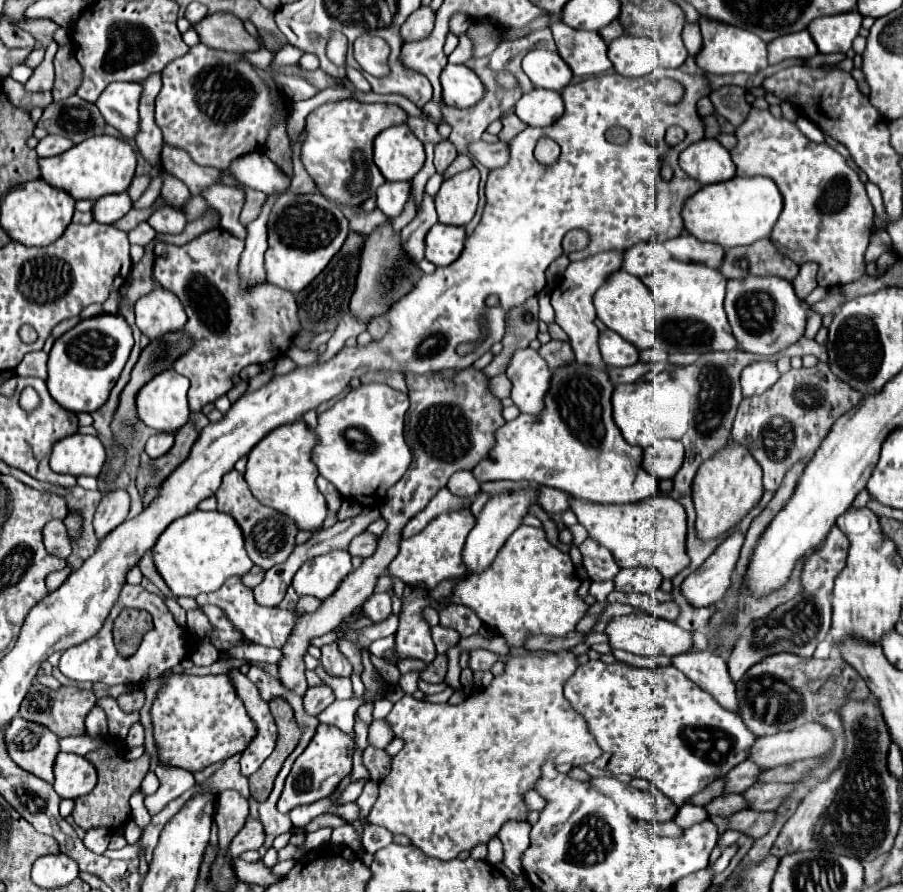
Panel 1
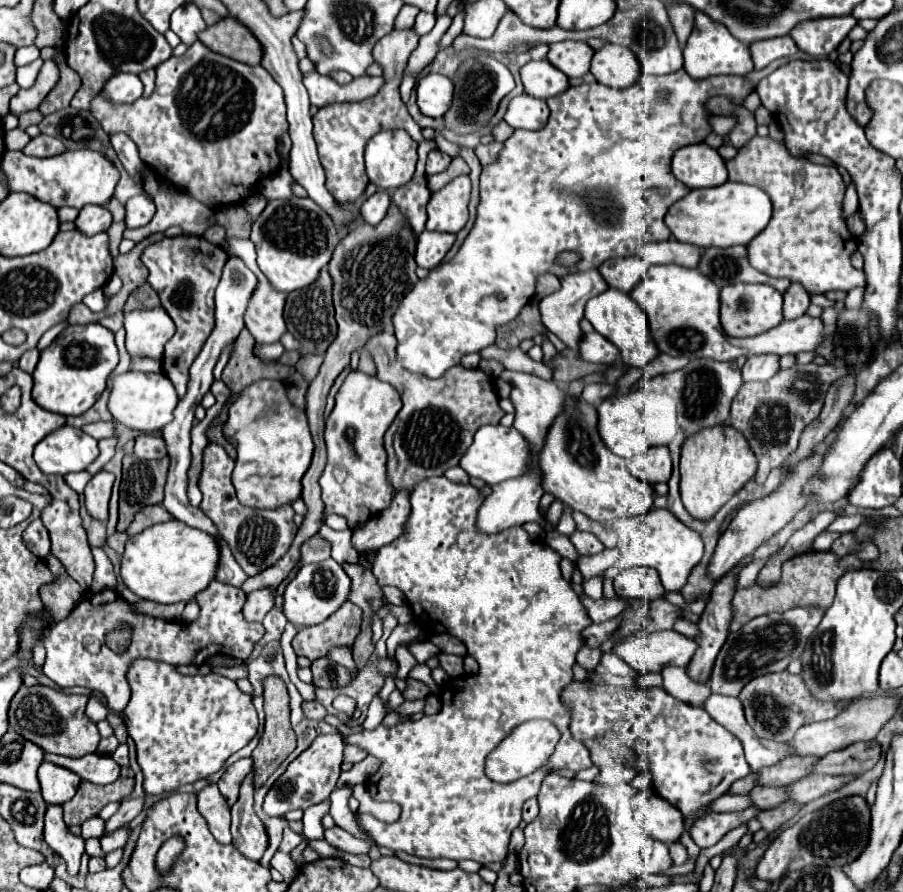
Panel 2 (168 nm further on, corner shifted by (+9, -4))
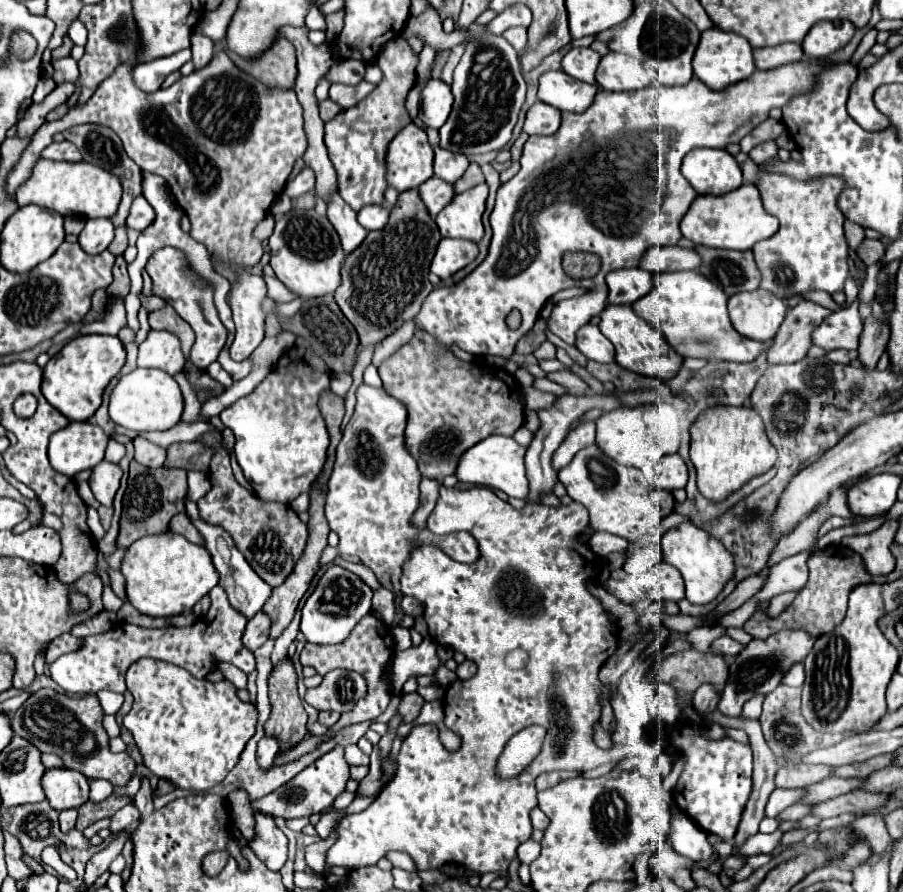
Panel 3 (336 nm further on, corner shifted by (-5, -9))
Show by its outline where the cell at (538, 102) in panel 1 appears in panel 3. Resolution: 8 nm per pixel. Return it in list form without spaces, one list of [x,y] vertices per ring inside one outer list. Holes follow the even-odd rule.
[[[536,102],[528,110],[526,122],[524,122],[524,132],[528,136],[550,136],[558,128],[560,128],[560,112],[550,104]]]

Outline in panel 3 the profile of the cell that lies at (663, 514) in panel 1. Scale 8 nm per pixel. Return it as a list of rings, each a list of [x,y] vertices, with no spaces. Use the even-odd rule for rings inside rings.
[[[684,522],[678,528],[664,532],[660,538],[660,544],[664,550],[664,560],[680,570],[684,584],[686,584],[686,598],[692,604],[710,604],[724,590],[726,582],[734,578],[732,554],[724,548],[720,540],[706,534],[692,522]]]

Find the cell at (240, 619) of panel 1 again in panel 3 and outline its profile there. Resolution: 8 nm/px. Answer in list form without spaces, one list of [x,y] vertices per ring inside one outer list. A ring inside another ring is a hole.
[[[220,586],[210,590],[210,599],[211,606],[208,613],[188,628],[168,626],[168,628],[150,630],[120,622],[118,628],[112,628],[104,634],[88,636],[84,638],[84,646],[78,652],[70,652],[54,660],[48,666],[48,674],[66,692],[78,692],[78,694],[94,694],[98,690],[112,690],[124,694],[126,692],[124,674],[128,666],[146,656],[186,668],[194,678],[204,678],[214,668],[214,660],[230,662],[238,666],[242,672],[250,674],[256,668],[256,660],[254,654],[242,646],[242,630],[248,620],[230,610],[226,592]]]

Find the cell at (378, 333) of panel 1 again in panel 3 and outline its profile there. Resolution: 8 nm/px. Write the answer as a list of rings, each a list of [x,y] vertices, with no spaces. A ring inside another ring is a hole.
[[[418,332],[412,342],[404,344],[396,350],[390,358],[386,358],[378,366],[378,374],[384,382],[384,390],[402,402],[408,410],[408,424],[406,424],[406,446],[418,462],[422,476],[442,480],[448,474],[454,474],[458,466],[458,458],[480,440],[502,434],[512,436],[524,424],[524,404],[520,400],[522,388],[516,378],[506,372],[504,368],[496,366],[478,366],[476,362],[464,362],[456,358],[450,350],[442,348],[436,338]]]

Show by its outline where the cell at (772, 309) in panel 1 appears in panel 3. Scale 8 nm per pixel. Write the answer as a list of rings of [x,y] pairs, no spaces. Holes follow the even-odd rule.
[[[766,290],[734,294],[728,300],[728,314],[740,336],[758,342],[770,342],[778,332],[788,306],[784,300],[766,294]]]

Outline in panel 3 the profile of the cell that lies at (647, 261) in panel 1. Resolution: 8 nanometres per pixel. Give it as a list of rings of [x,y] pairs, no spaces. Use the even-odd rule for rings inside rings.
[[[622,268],[606,274],[608,304],[632,304],[652,290],[652,274],[642,268]]]

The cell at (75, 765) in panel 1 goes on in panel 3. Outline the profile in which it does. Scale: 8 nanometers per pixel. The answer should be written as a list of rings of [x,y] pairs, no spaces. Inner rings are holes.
[[[68,768],[46,770],[40,784],[44,788],[46,800],[58,812],[68,808],[80,808],[88,800],[88,792],[90,792],[88,778]]]

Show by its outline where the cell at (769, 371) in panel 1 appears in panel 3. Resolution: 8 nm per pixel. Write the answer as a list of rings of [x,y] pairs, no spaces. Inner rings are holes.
[[[802,300],[798,306],[788,310],[786,320],[778,328],[768,350],[768,362],[790,364],[802,360],[812,346],[814,328],[818,328],[828,314],[832,314],[832,310],[808,300]]]

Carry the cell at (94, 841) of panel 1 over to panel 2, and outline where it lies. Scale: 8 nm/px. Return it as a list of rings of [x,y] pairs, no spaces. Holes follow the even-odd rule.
[[[92,817],[92,819],[88,819],[86,823],[82,823],[82,839],[84,839],[84,841],[86,841],[86,839],[92,839],[92,837],[100,839],[102,833],[104,833],[104,829],[106,829],[104,819]]]

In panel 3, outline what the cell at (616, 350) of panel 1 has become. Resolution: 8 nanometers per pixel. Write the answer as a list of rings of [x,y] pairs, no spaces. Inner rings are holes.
[[[586,324],[576,332],[576,348],[594,362],[614,362],[614,346],[612,342],[600,334],[600,328],[594,324]]]

